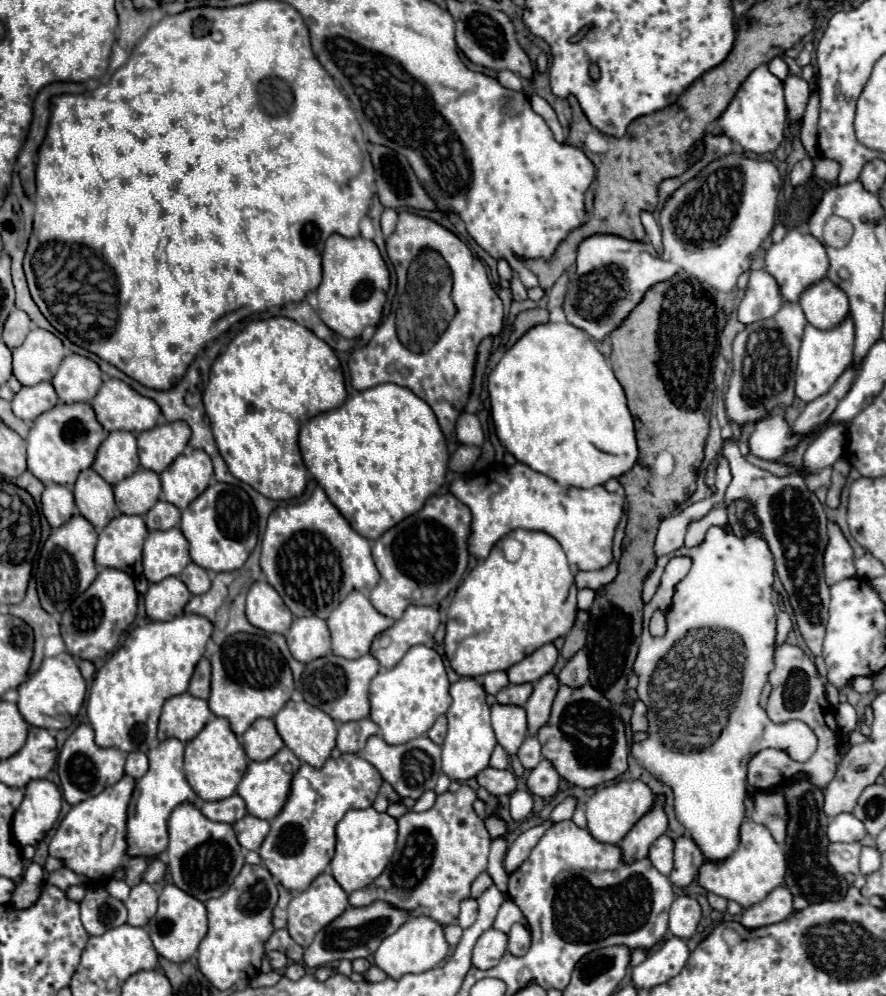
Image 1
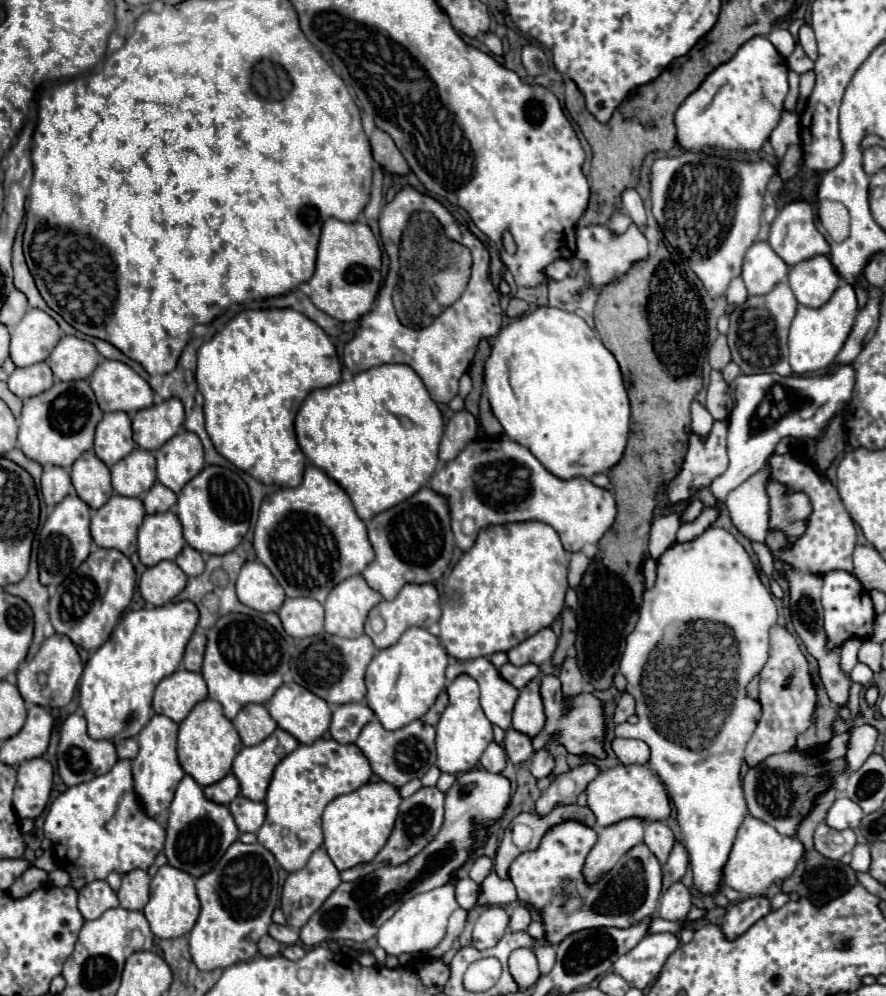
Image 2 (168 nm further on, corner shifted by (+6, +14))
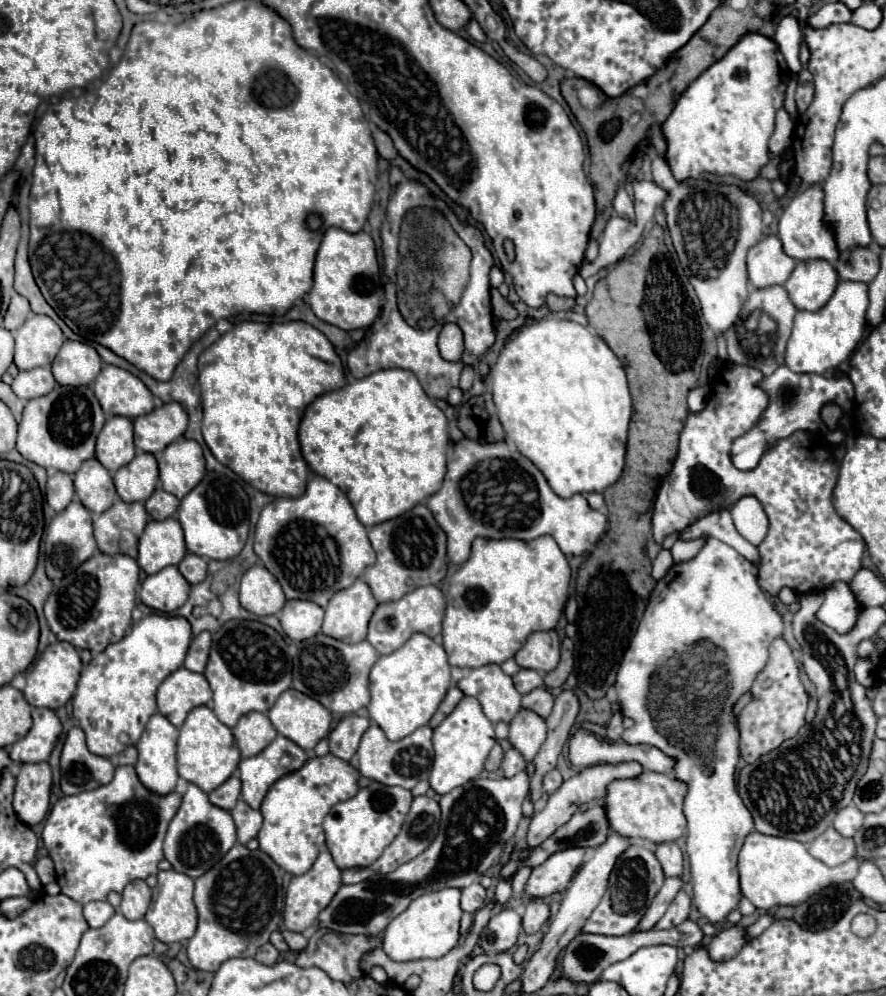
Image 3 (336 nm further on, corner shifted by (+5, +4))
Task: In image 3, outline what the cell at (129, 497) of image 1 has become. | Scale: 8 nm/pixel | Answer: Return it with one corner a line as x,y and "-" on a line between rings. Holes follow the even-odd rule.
139,451
131,463
121,467
113,475
113,481
115,481
117,495
125,503
133,503
133,501
143,503
155,491
157,477
159,477
159,471
157,471
155,457
151,453

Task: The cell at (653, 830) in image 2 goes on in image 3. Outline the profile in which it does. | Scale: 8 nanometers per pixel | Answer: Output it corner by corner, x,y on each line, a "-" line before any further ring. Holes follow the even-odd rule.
659,843
655,851
667,877
681,877
683,871
683,853
677,843

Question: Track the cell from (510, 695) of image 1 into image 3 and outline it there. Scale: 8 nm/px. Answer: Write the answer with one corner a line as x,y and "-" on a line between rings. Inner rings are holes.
521,669
519,673
513,675
513,685
521,695
531,693
537,687
543,687
543,677
537,671
531,669

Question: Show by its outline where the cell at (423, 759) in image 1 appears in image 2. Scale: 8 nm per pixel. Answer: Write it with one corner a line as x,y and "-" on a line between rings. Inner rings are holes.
378,719
370,721
356,745
360,747
360,751
364,753
364,757
368,759
372,771
386,783
392,783
396,787
406,785
410,779
422,779
424,773
436,763
436,749
434,749
434,737
436,731
432,725
426,725
424,721
412,721
410,725
398,729
398,731
386,731
382,727
382,723

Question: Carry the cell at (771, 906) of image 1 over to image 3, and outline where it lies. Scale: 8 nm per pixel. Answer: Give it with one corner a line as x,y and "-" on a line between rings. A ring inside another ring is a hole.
733,925
733,927
727,927
727,929
719,931
709,941
707,947
709,947
711,959
727,961
727,959
733,959
747,941
749,941
747,939
747,929
741,927
741,925

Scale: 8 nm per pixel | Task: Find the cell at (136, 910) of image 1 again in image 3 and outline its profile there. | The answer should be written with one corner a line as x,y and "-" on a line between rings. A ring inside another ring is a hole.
141,879
131,881
121,895
123,901
119,905
119,913
123,913
127,919
143,919
151,903
151,889
147,887
147,883

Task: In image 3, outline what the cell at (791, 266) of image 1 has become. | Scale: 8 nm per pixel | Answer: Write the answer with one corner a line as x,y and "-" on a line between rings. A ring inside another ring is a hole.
813,185
807,191
799,193
791,199
779,219
779,239
783,243
783,253
793,257
795,261
807,259
827,259
829,263
839,261
839,251
835,247
835,239
827,225
823,223
823,189
821,185

